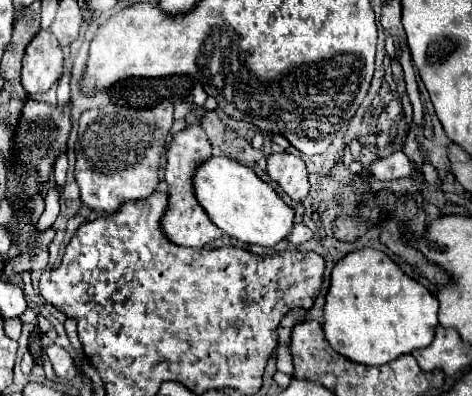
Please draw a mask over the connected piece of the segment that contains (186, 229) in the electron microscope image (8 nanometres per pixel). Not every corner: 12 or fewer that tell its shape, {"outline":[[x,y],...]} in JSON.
{"outline":[[202,126],[172,134],[160,220],[176,246],[222,236],[192,198],[192,172],[212,156]]}

